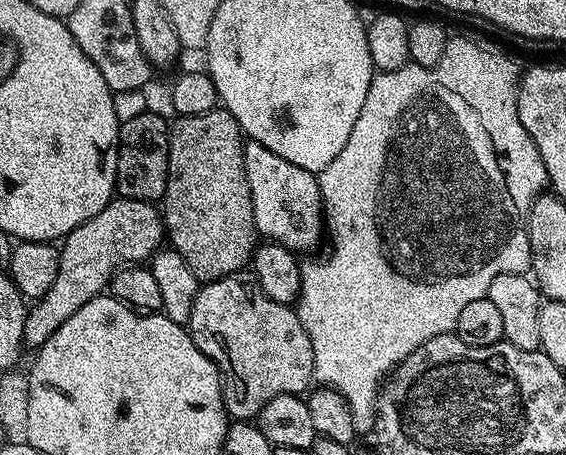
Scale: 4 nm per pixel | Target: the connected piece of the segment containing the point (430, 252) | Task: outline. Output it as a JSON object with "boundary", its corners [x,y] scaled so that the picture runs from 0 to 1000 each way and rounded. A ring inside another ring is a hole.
{"boundary":[[[799,79],[799,81],[797,81],[797,84],[795,84],[795,86],[793,86],[793,88],[790,88],[790,92],[788,92],[788,95],[786,95],[786,112],[784,112],[784,114],[783,114],[783,119],[779,119],[779,138],[772,138],[772,141],[770,141],[770,143],[767,143],[767,147],[765,147],[765,149],[761,149],[761,152],[753,152],[753,149],[751,149],[751,147],[744,147],[744,145],[742,145],[742,143],[737,143],[737,141],[731,141],[731,138],[721,138],[721,141],[717,141],[717,143],[710,143],[710,147],[707,147],[707,149],[705,149],[705,152],[703,152],[703,154],[701,154],[701,156],[680,156],[680,158],[678,158],[678,160],[671,160],[671,158],[664,158],[664,163],[663,163],[663,167],[661,167],[661,169],[657,169],[657,171],[655,171],[655,189],[654,189],[654,191],[652,191],[652,209],[645,209],[645,235],[638,235],[638,253],[631,253],[631,270],[624,270],[624,290],[620,290],[620,292],[618,292],[618,297],[617,297],[617,308],[615,308],[615,310],[613,310],[613,312],[610,312],[610,323],[602,323],[602,334],[599,334],[599,336],[597,336],[597,338],[595,338],[595,349],[588,349],[588,358],[581,358],[581,367],[574,367],[574,369],[572,369],[572,371],[569,371],[569,376],[567,376],[567,378],[565,378],[565,380],[562,380],[562,382],[560,382],[560,387],[562,387],[562,393],[564,393],[564,426],[565,426],[565,429],[567,429],[567,437],[569,437],[569,440],[571,440],[571,475],[572,475],[572,479],[574,479],[574,503],[576,503],[576,510],[578,510],[578,512],[580,512],[580,514],[581,514],[581,530],[583,530],[583,521],[585,521],[585,538],[587,538],[587,547],[585,547],[585,558],[581,558],[581,560],[580,560],[580,565],[578,565],[578,567],[574,567],[574,569],[572,569],[572,574],[542,574],[542,571],[537,571],[537,574],[535,574],[535,576],[534,576],[534,582],[532,582],[532,640],[530,640],[530,642],[528,642],[528,659],[527,659],[527,664],[525,664],[525,686],[527,686],[527,692],[528,692],[528,699],[530,699],[530,701],[532,701],[532,710],[534,710],[534,712],[535,712],[535,716],[537,716],[537,719],[539,719],[539,727],[541,727],[541,730],[542,730],[542,734],[544,734],[544,736],[546,736],[546,745],[548,745],[548,747],[549,747],[549,752],[551,752],[551,754],[553,754],[553,798],[555,798],[555,800],[557,800],[557,826],[555,826],[555,835],[557,835],[557,837],[558,837],[558,840],[562,840],[562,844],[564,844],[564,846],[565,846],[565,848],[571,848],[571,851],[576,851],[576,853],[581,853],[581,855],[594,855],[594,857],[595,857],[595,859],[597,859],[597,862],[599,862],[599,864],[601,864],[601,868],[602,868],[602,870],[604,870],[604,873],[606,873],[606,875],[610,875],[610,877],[611,877],[611,881],[613,881],[613,884],[615,884],[615,886],[617,886],[617,895],[618,895],[618,897],[620,897],[620,910],[622,910],[622,912],[624,912],[624,921],[625,921],[625,923],[627,923],[627,941],[629,941],[629,945],[634,945],[634,947],[641,947],[641,943],[648,943],[648,945],[654,945],[654,943],[655,943],[655,941],[657,941],[657,934],[659,934],[659,927],[661,927],[661,921],[663,921],[663,886],[664,886],[664,881],[668,881],[668,879],[670,879],[670,857],[671,857],[671,853],[673,853],[673,848],[675,848],[675,846],[677,846],[677,844],[678,844],[678,840],[682,840],[682,835],[684,835],[684,831],[686,831],[686,826],[687,826],[687,822],[689,822],[689,820],[691,820],[691,818],[693,818],[693,815],[696,815],[696,813],[700,813],[700,811],[703,811],[703,809],[705,809],[705,800],[707,800],[707,798],[708,798],[708,796],[712,796],[712,793],[714,793],[714,789],[716,789],[716,787],[717,787],[717,785],[721,785],[721,782],[723,782],[723,780],[724,780],[724,776],[728,776],[728,774],[730,774],[730,771],[737,771],[737,763],[744,763],[744,760],[746,760],[746,758],[749,758],[749,754],[753,754],[753,752],[754,752],[754,749],[756,749],[756,747],[758,747],[758,745],[765,745],[765,743],[767,743],[767,741],[770,741],[770,738],[772,738],[772,736],[779,736],[779,734],[781,734],[781,732],[793,732],[793,730],[799,730],[799,725],[802,725],[802,721],[804,721],[804,712],[806,712],[806,710],[807,710],[807,692],[814,692],[814,684],[816,684],[816,681],[818,681],[818,679],[820,679],[820,675],[822,675],[822,666],[836,666],[836,657],[850,657],[850,655],[852,655],[852,653],[859,653],[859,648],[860,648],[860,642],[862,642],[862,640],[864,640],[864,622],[871,622],[871,613],[878,613],[878,604],[892,604],[892,602],[894,602],[894,600],[931,600],[931,598],[933,598],[933,593],[936,593],[936,589],[938,589],[938,536],[936,536],[936,534],[935,534],[935,516],[933,516],[933,514],[931,514],[931,473],[933,473],[933,468],[936,468],[936,466],[938,466],[938,451],[940,451],[940,448],[942,448],[942,446],[943,446],[943,444],[945,444],[945,437],[947,437],[947,433],[951,433],[951,431],[952,431],[952,426],[954,426],[954,424],[958,424],[958,422],[961,422],[961,415],[963,415],[963,409],[965,409],[965,407],[966,407],[966,404],[968,404],[968,393],[966,393],[966,378],[965,378],[965,376],[963,376],[963,358],[961,358],[961,356],[959,356],[959,352],[958,352],[958,349],[956,349],[956,341],[954,341],[954,338],[952,338],[952,334],[951,334],[951,332],[949,332],[949,323],[947,323],[947,321],[945,321],[945,316],[943,316],[943,314],[942,314],[942,305],[940,305],[940,303],[938,303],[938,299],[936,299],[936,297],[935,297],[935,288],[928,288],[928,279],[926,279],[926,277],[924,277],[924,273],[922,273],[922,270],[920,270],[920,262],[919,262],[919,259],[917,259],[917,255],[915,255],[915,253],[913,253],[913,209],[915,209],[915,207],[917,207],[917,171],[919,171],[919,167],[920,167],[920,152],[919,152],[919,145],[915,145],[915,147],[913,147],[913,145],[910,145],[910,143],[908,143],[908,138],[906,138],[906,136],[903,136],[903,134],[901,134],[901,130],[899,130],[899,127],[896,127],[896,125],[894,125],[894,121],[892,121],[892,119],[889,119],[889,116],[866,116],[866,112],[864,112],[864,110],[860,110],[860,108],[859,108],[859,103],[857,103],[857,101],[853,101],[853,99],[845,99],[845,95],[843,95],[843,92],[839,92],[839,90],[830,90],[830,86],[829,86],[829,84],[825,84],[825,81],[804,81],[804,79]]]}

